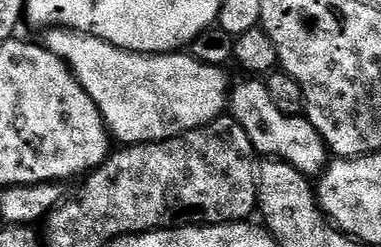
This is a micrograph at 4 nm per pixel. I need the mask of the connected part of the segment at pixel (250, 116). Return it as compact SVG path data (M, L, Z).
M248 78L240 84L235 83L230 91L228 110L233 118L248 132L248 140L252 140L255 151L262 150L271 159L292 164L301 174L318 176L325 171L328 165L328 151L320 132L312 128L312 124L304 116L298 118L294 114L285 114L274 103L270 90L265 81Z

